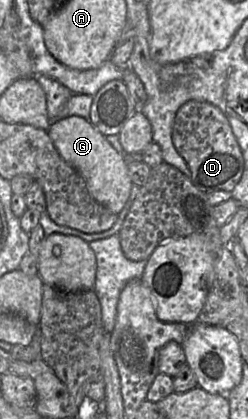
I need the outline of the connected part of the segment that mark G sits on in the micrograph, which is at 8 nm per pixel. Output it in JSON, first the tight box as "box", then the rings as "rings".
{"box":[47,116,133,214],"rings":[[[79,116],[52,122],[47,131],[60,156],[84,178],[91,196],[111,212],[119,214],[133,186],[124,155],[114,149],[88,119]]]}

